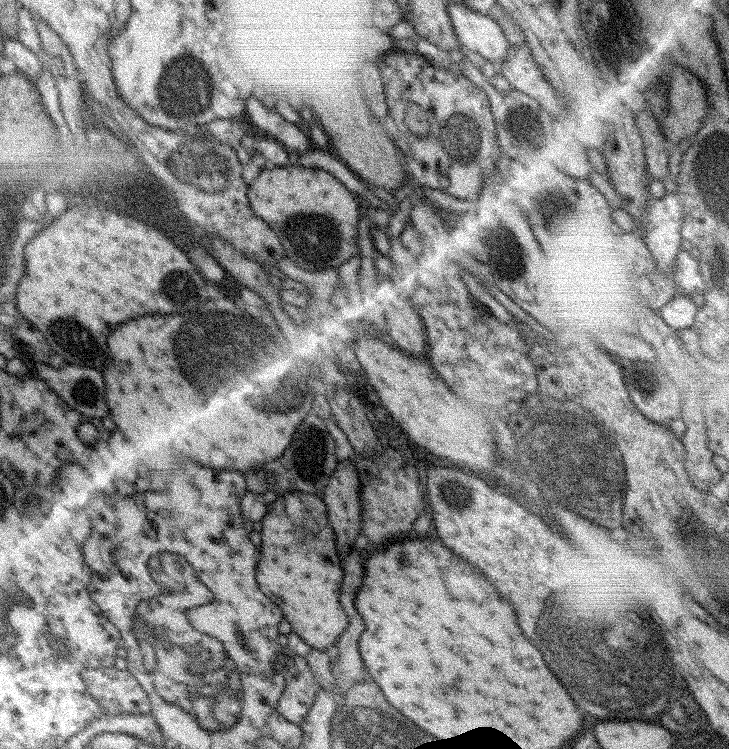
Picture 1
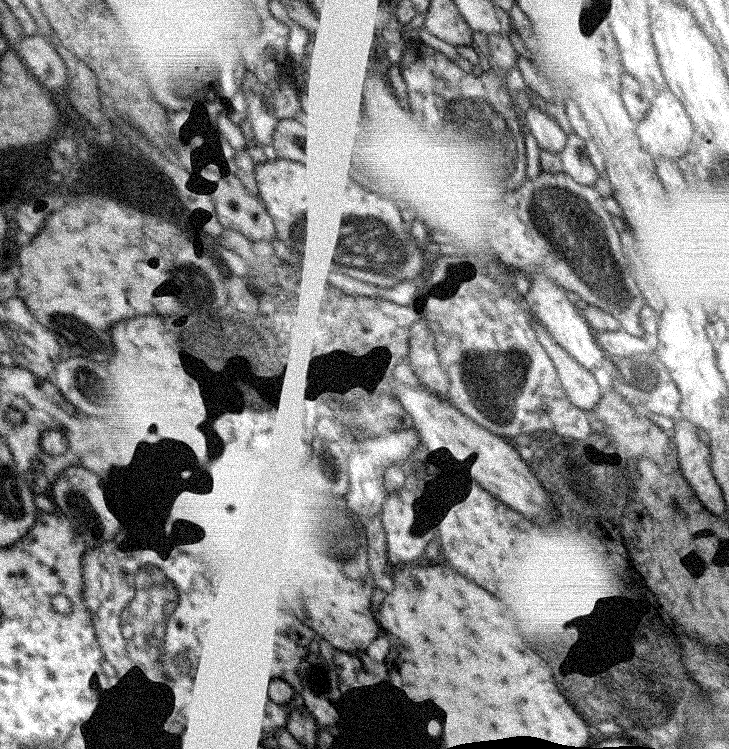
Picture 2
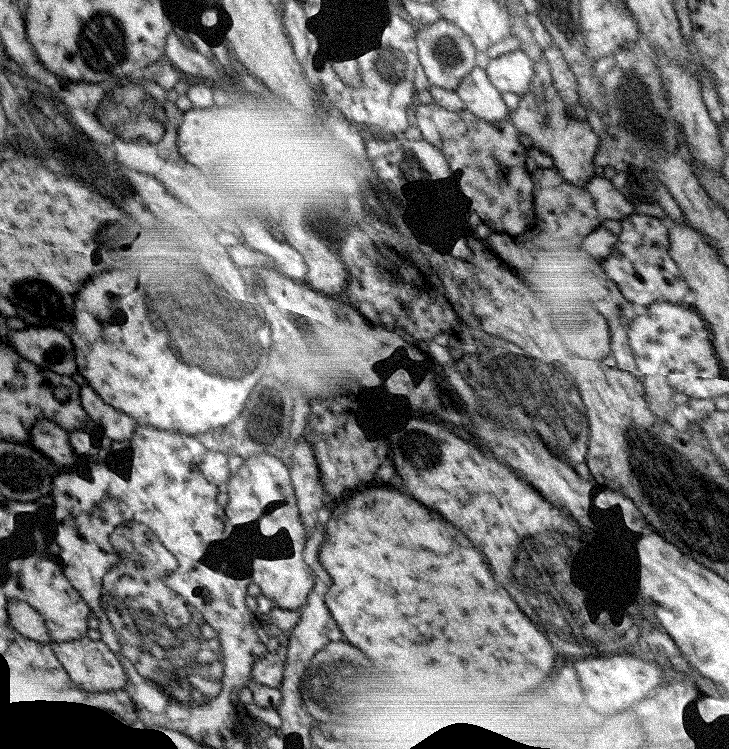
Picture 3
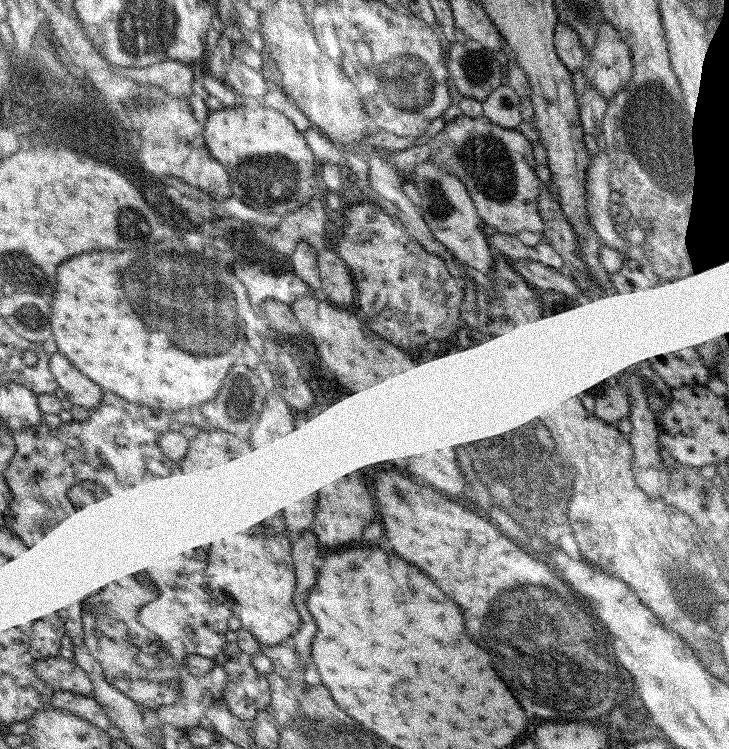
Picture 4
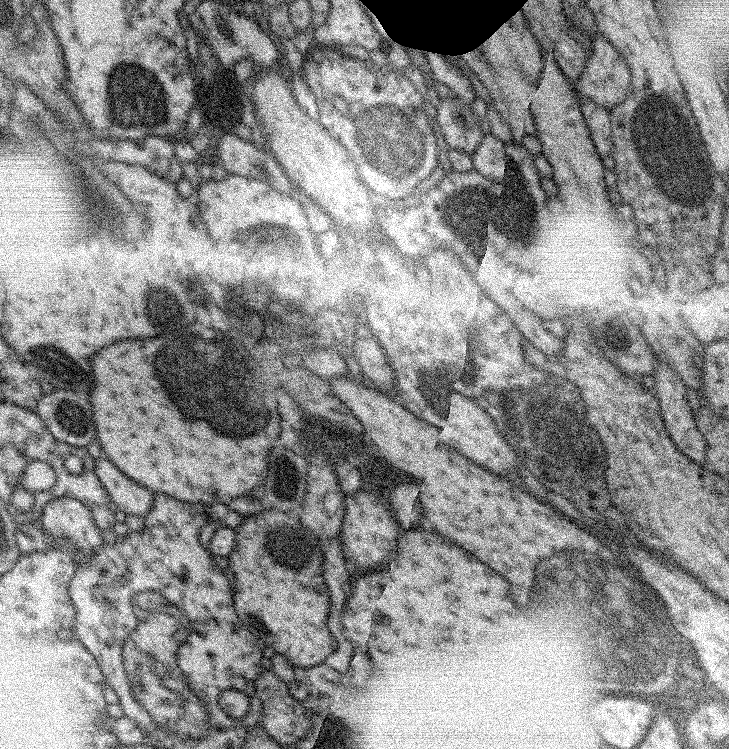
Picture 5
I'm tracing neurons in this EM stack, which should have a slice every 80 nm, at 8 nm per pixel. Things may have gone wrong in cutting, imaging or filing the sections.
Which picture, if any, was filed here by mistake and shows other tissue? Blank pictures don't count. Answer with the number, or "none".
none

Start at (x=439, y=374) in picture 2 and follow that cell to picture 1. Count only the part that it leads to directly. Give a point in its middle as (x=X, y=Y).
(x=405, y=328)

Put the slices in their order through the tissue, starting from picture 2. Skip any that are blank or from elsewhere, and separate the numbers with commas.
2, 5, 4, 1, 3

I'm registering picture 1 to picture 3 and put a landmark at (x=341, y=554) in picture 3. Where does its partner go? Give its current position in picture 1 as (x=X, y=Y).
(x=371, y=597)

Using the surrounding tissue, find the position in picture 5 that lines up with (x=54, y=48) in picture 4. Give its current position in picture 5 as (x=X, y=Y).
(x=37, y=129)

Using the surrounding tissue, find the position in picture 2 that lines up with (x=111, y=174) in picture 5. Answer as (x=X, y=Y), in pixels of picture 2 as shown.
(x=162, y=148)

